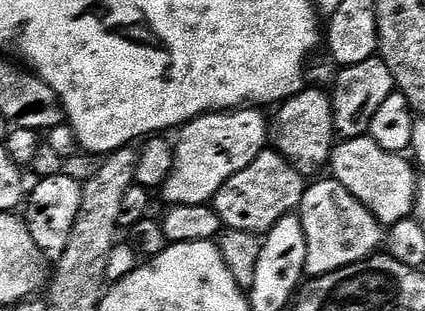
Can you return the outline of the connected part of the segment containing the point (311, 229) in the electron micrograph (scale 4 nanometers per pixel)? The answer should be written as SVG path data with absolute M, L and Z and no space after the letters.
M316 180L303 190L297 215L305 231L305 267L308 278L320 277L372 256L380 248L385 233L379 220L340 181Z

